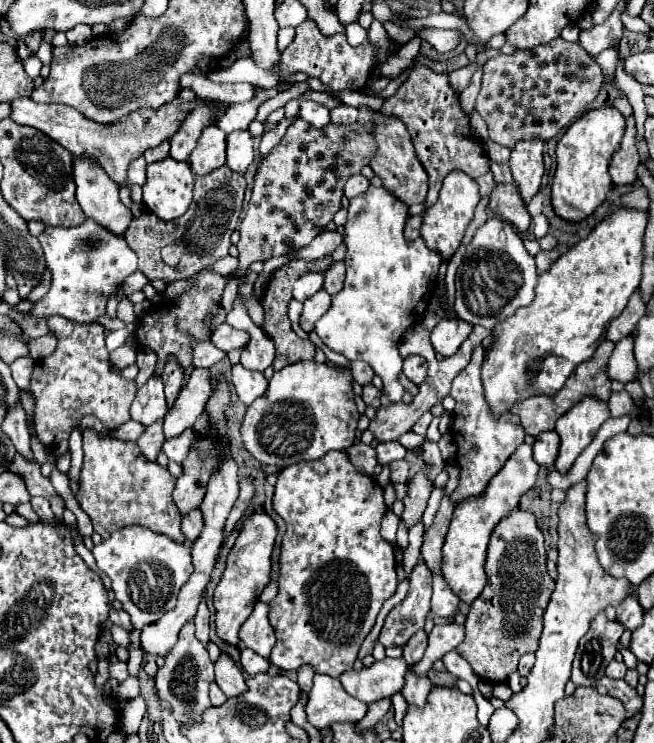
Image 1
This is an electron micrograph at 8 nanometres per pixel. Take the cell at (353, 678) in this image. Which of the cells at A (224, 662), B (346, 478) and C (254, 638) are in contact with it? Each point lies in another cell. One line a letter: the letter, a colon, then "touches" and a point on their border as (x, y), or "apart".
A: apart
B: touches (345, 671)
C: apart

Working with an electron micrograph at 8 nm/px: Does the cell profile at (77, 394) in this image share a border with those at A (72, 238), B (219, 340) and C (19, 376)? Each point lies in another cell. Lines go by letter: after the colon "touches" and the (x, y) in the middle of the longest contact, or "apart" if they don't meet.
A: touches (70, 319)
B: apart
C: touches (30, 375)

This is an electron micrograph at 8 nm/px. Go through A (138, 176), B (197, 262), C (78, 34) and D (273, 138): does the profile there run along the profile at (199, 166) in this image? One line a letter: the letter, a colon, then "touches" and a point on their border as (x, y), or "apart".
A: apart
B: touches (210, 171)
C: apart
D: apart

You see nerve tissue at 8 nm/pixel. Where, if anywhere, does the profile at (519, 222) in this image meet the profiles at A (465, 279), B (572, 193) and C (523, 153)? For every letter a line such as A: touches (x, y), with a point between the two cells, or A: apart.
A: touches (508, 222)
B: apart
C: touches (520, 193)

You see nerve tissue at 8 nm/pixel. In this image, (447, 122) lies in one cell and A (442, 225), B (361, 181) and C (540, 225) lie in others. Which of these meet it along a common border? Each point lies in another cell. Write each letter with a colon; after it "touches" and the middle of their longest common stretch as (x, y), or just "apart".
A: touches (445, 177)
B: apart
C: apart

